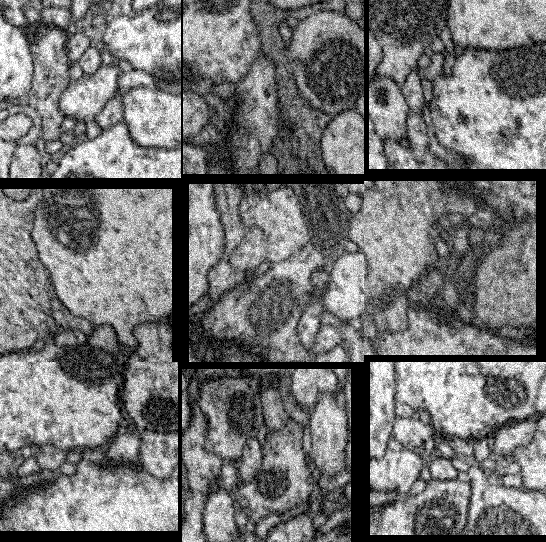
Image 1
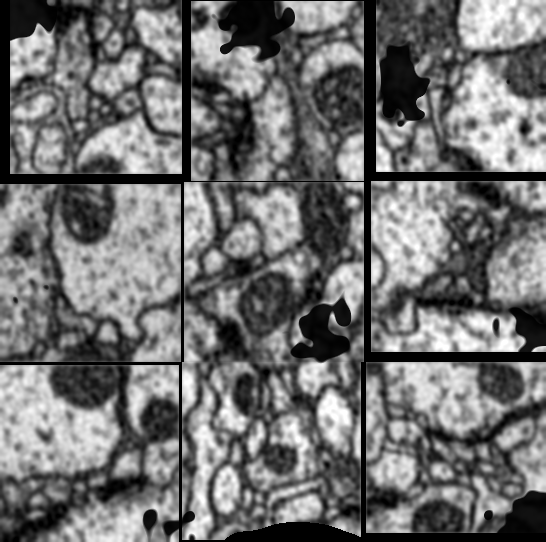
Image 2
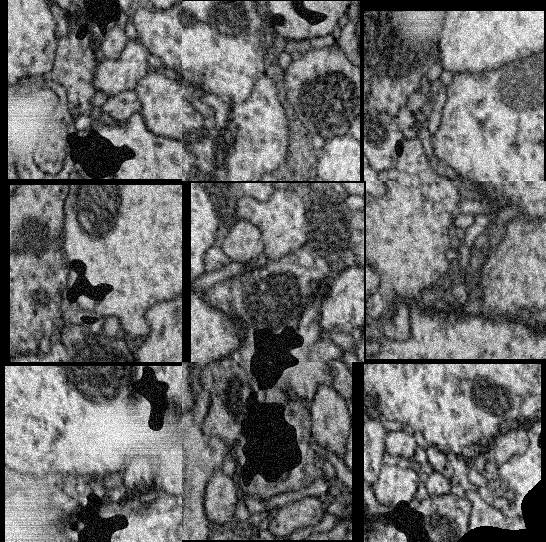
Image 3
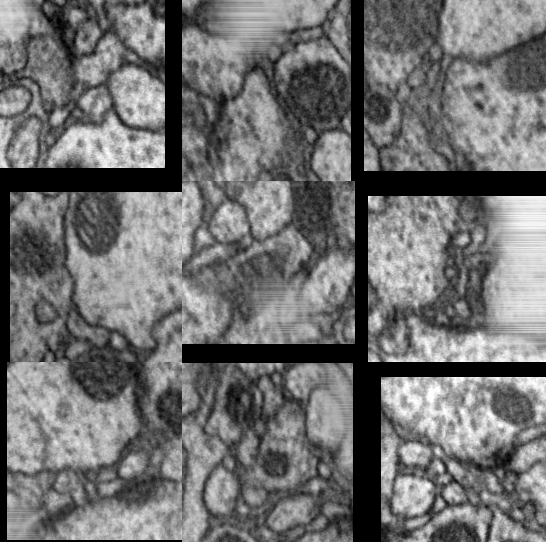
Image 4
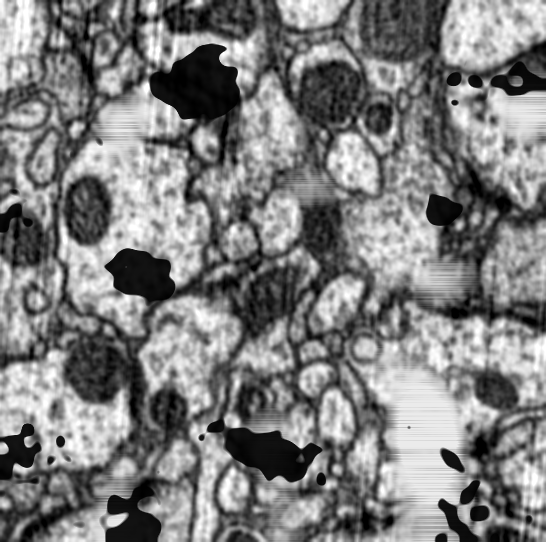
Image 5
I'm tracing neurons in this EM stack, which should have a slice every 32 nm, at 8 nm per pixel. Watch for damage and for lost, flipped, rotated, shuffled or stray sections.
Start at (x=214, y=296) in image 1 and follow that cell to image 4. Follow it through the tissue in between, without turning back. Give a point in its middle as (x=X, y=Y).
(x=203, y=239)

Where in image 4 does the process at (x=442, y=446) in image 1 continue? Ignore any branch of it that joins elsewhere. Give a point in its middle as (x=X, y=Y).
(x=459, y=474)

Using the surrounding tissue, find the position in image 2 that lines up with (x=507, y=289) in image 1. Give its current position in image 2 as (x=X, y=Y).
(x=517, y=274)

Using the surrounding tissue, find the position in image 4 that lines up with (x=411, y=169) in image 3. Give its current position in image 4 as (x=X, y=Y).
(x=411, y=148)

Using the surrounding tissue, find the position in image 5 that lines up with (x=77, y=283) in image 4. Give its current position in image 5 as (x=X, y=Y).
(x=68, y=272)

